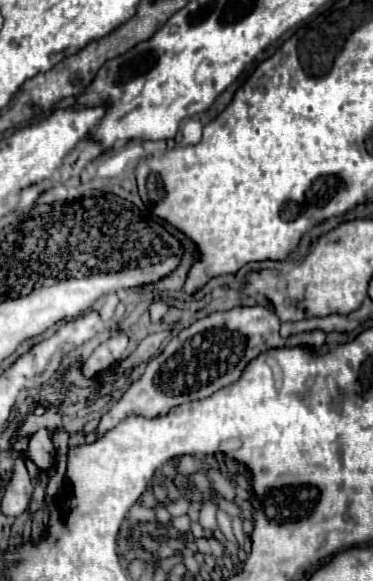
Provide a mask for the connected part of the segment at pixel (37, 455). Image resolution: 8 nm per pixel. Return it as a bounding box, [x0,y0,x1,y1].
[21,429,55,469]

